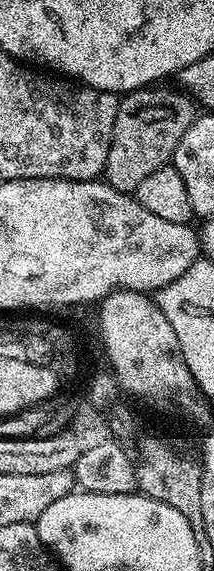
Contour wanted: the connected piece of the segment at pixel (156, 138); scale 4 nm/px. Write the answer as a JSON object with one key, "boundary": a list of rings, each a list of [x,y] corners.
{"boundary":[[[164,86],[139,88],[121,99],[114,118],[110,154],[102,173],[103,179],[114,190],[135,193],[137,186],[149,174],[154,174],[154,170],[165,167],[171,161],[178,142],[182,142],[182,134],[186,134],[196,121],[198,105],[187,91],[179,87],[160,87]]]}

